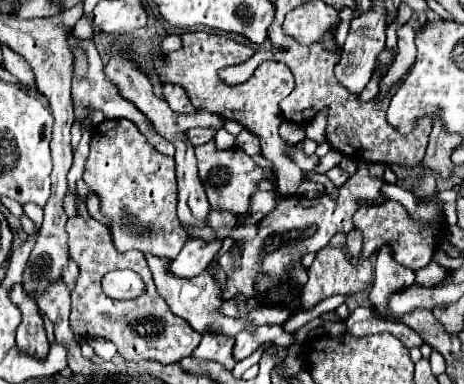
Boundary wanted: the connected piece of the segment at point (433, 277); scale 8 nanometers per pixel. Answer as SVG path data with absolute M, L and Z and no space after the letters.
M432 259L428 263L428 267L416 271L416 283L418 285L428 285L428 287L430 285L438 285L446 277L446 273L448 273L448 269L442 267L436 259Z

